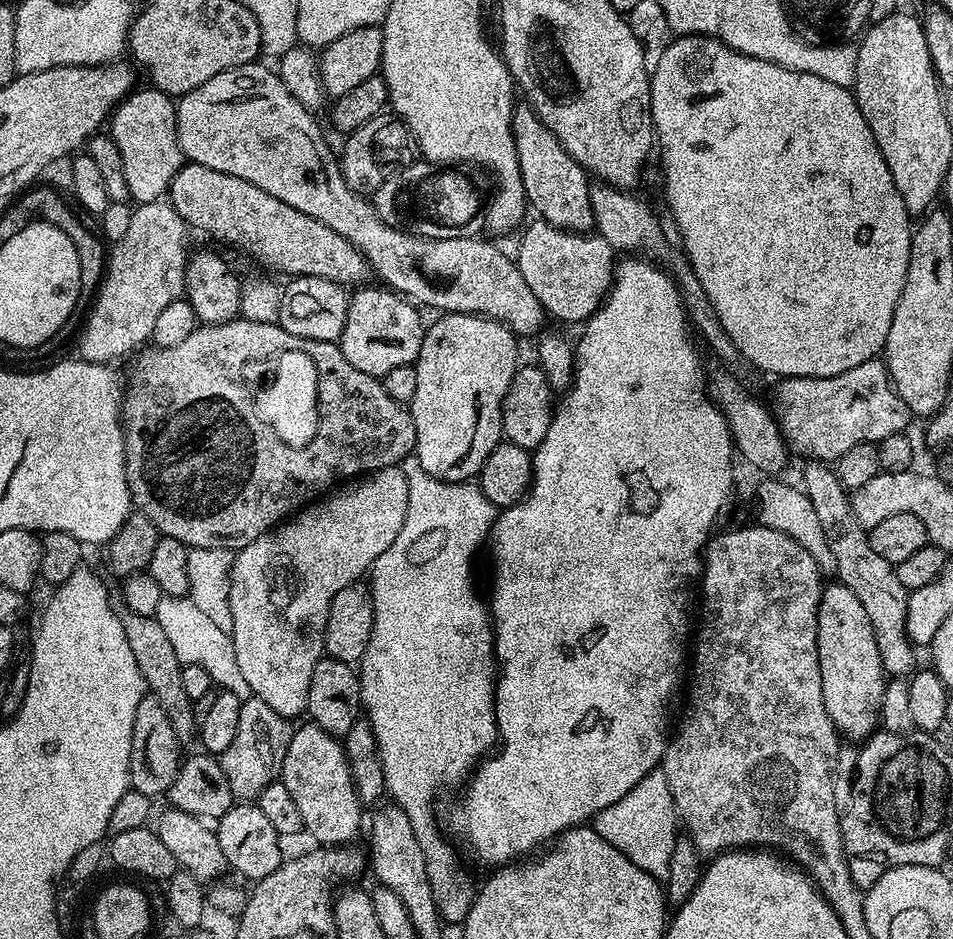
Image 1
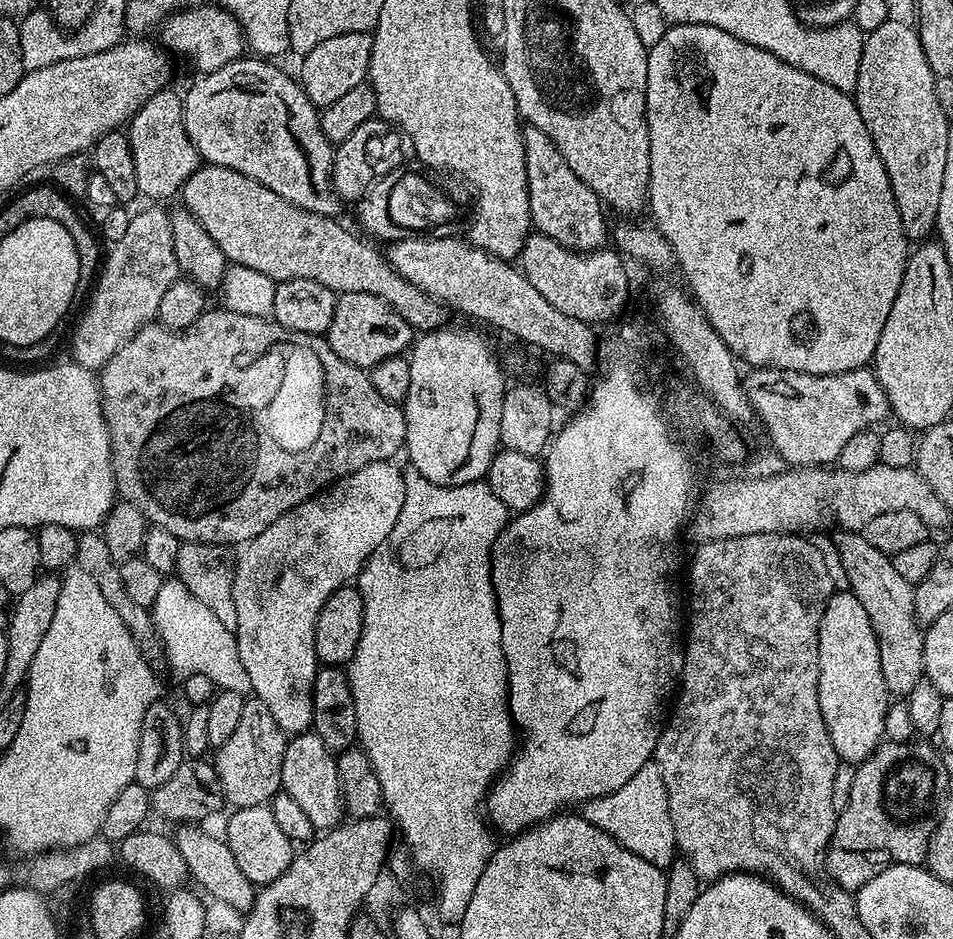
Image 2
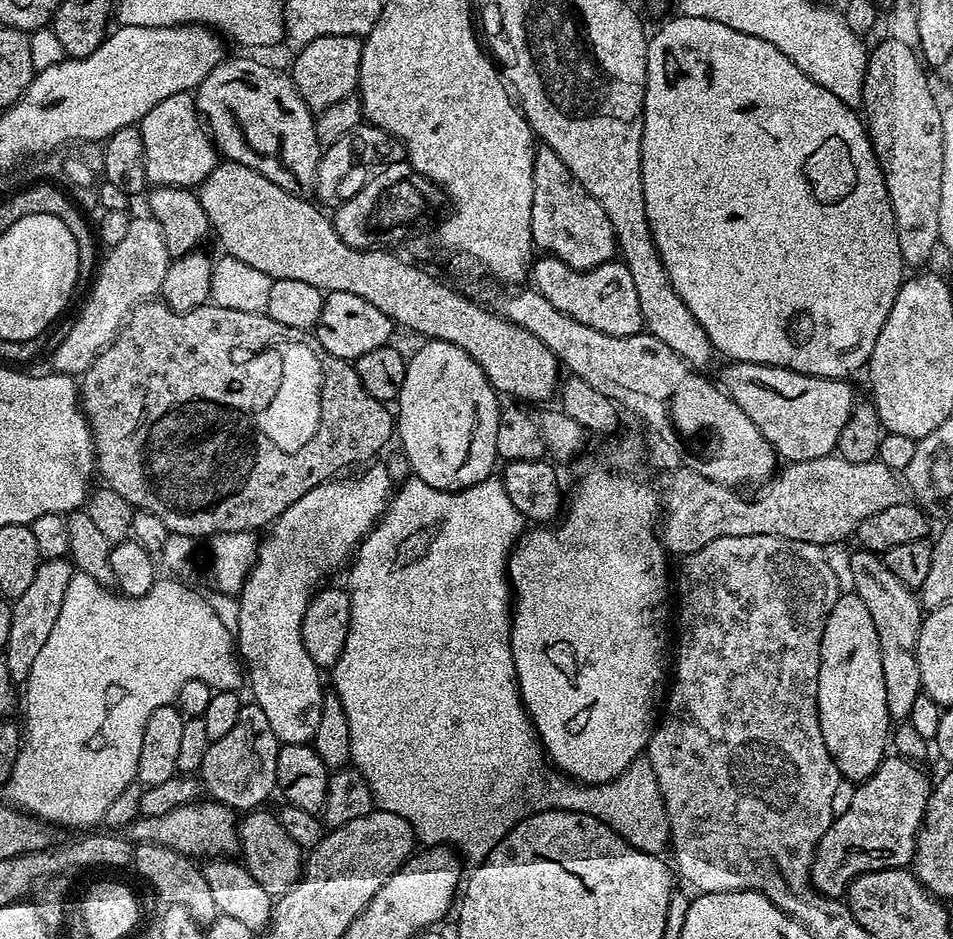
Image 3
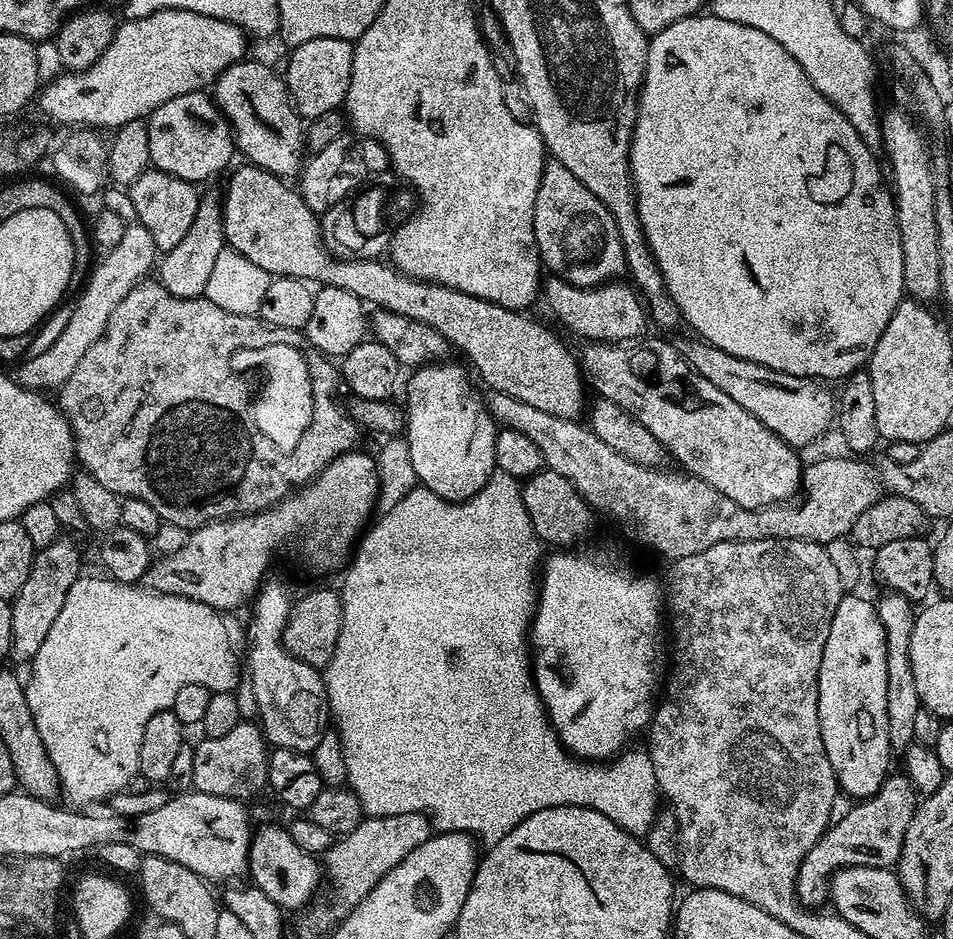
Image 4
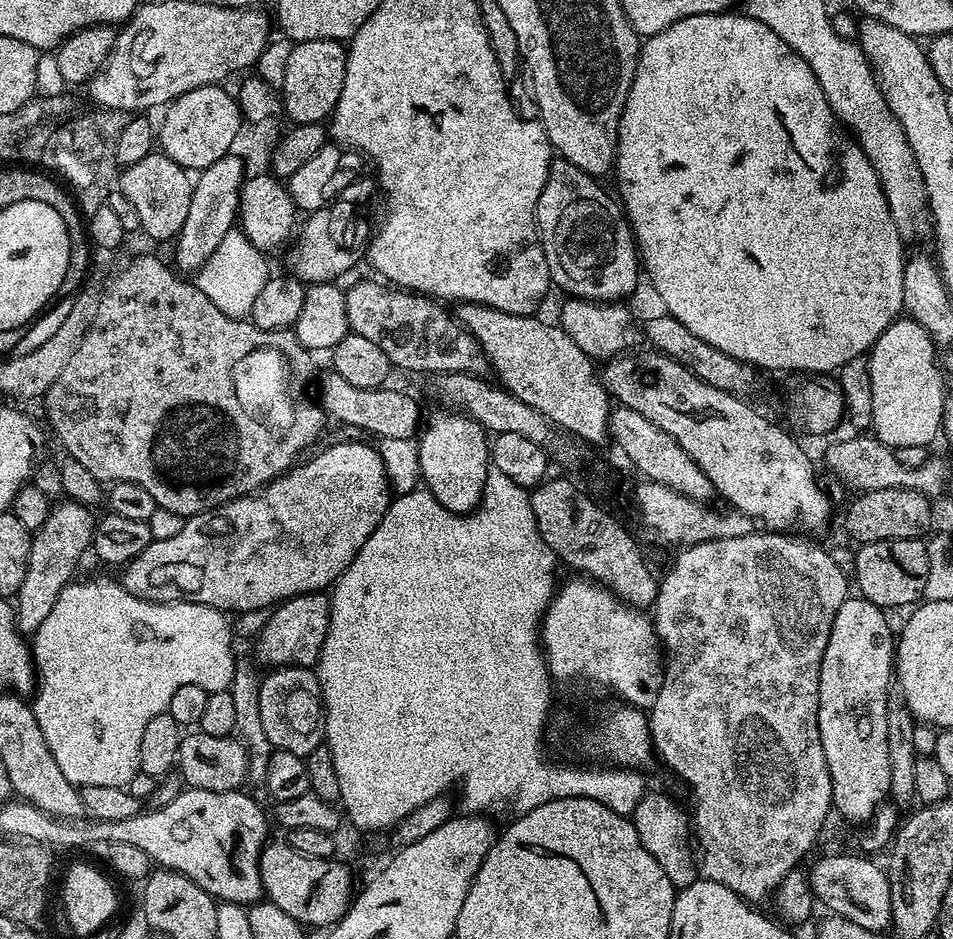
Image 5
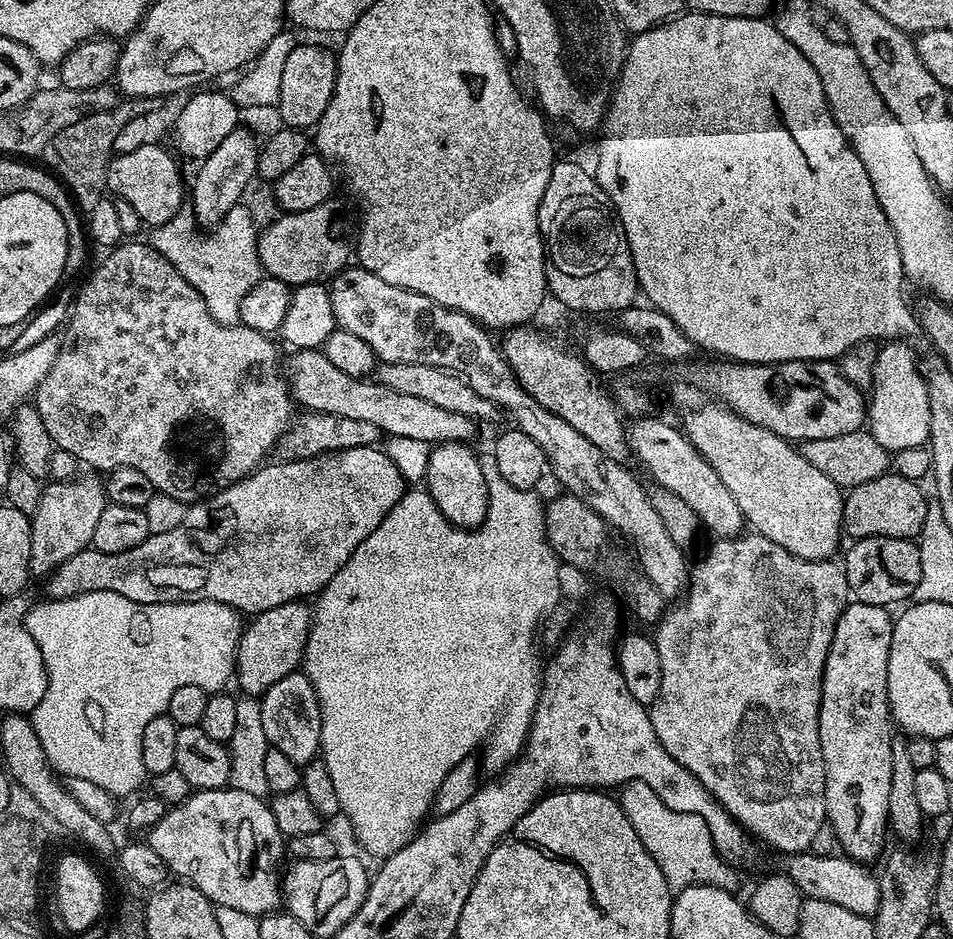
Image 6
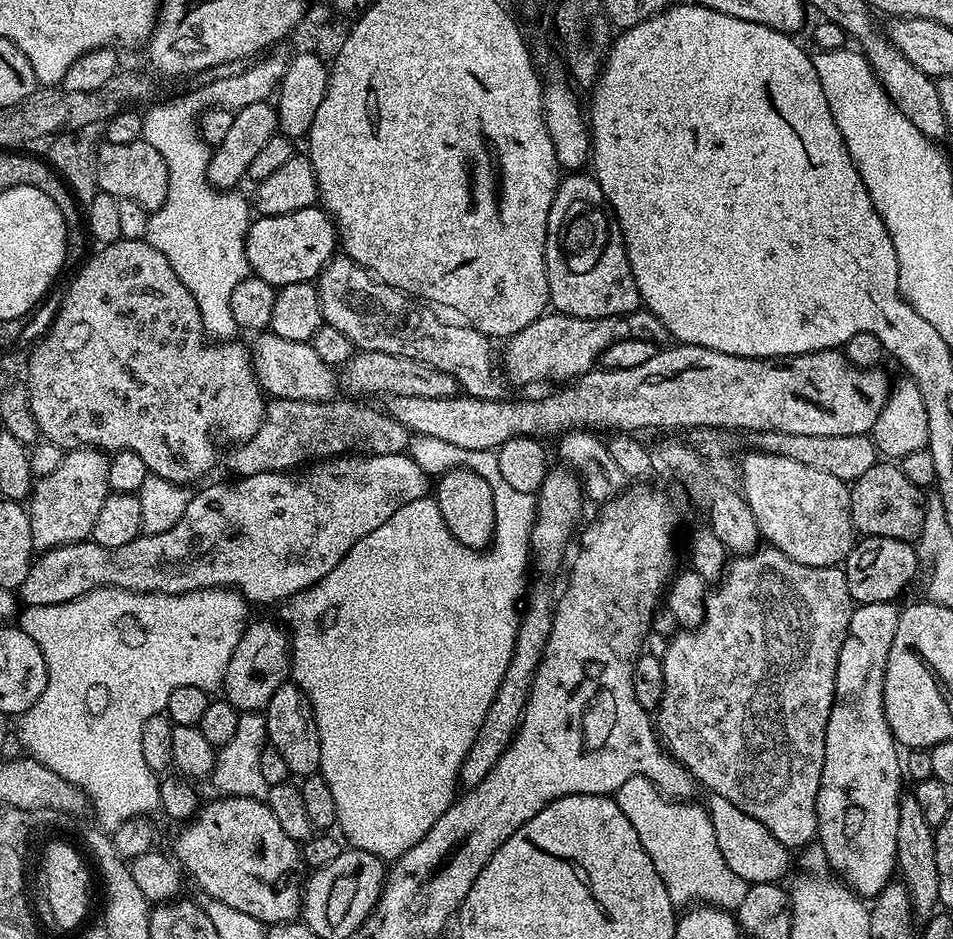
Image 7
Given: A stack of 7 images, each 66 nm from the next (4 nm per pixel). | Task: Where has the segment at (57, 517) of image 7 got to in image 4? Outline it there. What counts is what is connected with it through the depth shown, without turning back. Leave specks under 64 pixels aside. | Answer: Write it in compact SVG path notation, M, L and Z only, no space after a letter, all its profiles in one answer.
M61 538L50 546L39 549L32 562L30 578L22 585L22 590L15 600L11 601L12 617L10 618L11 659L16 659L24 666L31 665L33 658L42 650L42 642L46 642L46 634L50 634L50 626L58 619L62 605L66 602L66 594L70 594L70 586L81 579L80 548L72 540Z

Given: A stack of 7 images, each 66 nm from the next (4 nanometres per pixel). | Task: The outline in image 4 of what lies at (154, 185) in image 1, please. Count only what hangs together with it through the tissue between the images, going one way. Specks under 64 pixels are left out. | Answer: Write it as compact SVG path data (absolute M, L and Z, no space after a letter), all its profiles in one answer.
M207 91L170 98L170 102L162 102L162 106L155 108L146 121L149 130L149 158L153 168L183 180L201 182L218 175L224 167L227 169L233 163L232 127Z

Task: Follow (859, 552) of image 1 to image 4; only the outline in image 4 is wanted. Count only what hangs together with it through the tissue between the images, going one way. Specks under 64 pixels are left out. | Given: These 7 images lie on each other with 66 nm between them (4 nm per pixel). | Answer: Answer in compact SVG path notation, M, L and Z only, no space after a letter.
M889 591L888 596L875 601L876 613L882 622L882 630L886 630L886 726L890 730L890 742L893 749L903 750L914 741L914 717L918 715L921 702L918 688L914 686L914 670L910 670L910 634L916 621L913 601L907 600L902 594Z

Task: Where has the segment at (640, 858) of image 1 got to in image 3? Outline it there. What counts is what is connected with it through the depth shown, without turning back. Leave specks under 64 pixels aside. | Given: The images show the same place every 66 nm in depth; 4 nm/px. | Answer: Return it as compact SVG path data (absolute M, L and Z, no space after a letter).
M647 755L630 762L628 769L609 784L581 784L564 775L564 804L559 804L557 809L598 818L598 822L610 826L610 830L618 833L626 843L643 852L660 854L670 844L668 815L658 786L658 774L654 774L654 766Z

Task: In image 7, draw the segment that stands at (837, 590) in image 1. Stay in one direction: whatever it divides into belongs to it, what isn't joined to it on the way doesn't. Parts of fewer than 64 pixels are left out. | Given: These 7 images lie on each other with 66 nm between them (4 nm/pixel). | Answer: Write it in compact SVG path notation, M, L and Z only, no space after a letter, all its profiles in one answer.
M895 603L886 604L861 604L853 607L850 626L846 630L846 638L842 642L842 650L838 654L838 670L834 682L834 702L830 710L830 718L826 722L826 738L824 739L824 761L822 762L822 778L818 790L818 802L816 803L816 835L829 856L831 871L845 885L848 886L860 898L874 898L893 879L897 871L896 855L898 854L898 810L900 809L900 780L902 781L902 756L898 751L896 739L892 736L890 726L886 722L884 713L884 671L886 670L886 658L890 654L890 642L894 642L894 630L898 630L898 618L901 609Z

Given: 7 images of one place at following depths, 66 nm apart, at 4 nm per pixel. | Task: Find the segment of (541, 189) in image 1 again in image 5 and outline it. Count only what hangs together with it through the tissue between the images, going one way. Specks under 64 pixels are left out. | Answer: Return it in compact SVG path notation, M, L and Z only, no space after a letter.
M559 158L553 159L550 170L548 171L548 181L542 190L542 194L538 198L538 206L536 207L536 226L540 233L540 245L544 247L546 254L546 266L548 267L548 278L553 285L556 284L562 291L568 292L569 297L578 300L590 300L593 302L620 302L628 296L636 288L636 283L642 280L642 265L636 250L636 242L632 235L632 229L622 211L621 205L615 199L608 197L608 192L603 188L601 181L595 176L586 174L582 170L578 170L578 166L574 166L570 162Z

